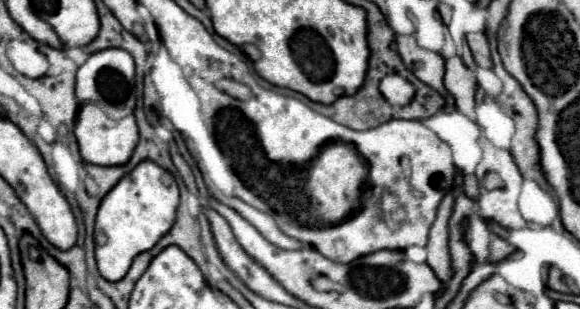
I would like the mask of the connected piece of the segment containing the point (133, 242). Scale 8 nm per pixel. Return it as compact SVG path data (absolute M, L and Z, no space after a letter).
M143 160L135 170L123 176L117 186L103 198L97 212L94 229L95 258L99 272L105 280L121 280L133 258L145 250L151 250L161 236L169 232L175 222L175 210L179 206L179 188L175 178L151 160Z

